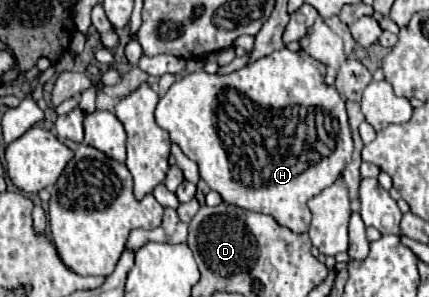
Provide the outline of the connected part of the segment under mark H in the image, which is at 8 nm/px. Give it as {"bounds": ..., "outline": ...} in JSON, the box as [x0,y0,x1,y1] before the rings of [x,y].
{"bounds":[155,49,353,233],"outline":[[[279,49],[227,75],[209,75],[203,69],[183,75],[159,99],[155,121],[167,129],[171,141],[199,165],[201,179],[217,191],[225,203],[265,213],[293,233],[305,233],[309,229],[311,211],[307,201],[341,177],[353,153],[345,99],[335,87],[325,83],[325,65],[305,51],[293,53]]]}

